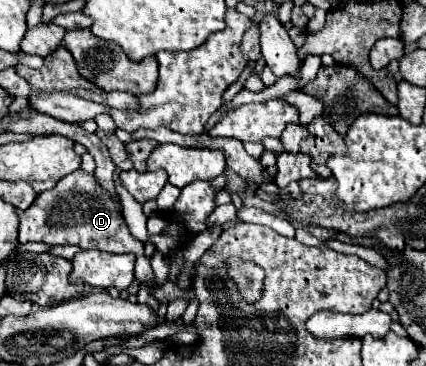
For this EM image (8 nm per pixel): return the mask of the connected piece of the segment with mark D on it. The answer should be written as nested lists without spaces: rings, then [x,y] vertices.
[[[82,169],[62,177],[50,191],[40,193],[32,207],[20,211],[18,241],[40,241],[46,245],[78,245],[80,249],[98,249],[108,253],[134,253],[135,277],[144,285],[154,281],[150,257],[144,253],[144,243],[132,237],[122,217],[122,205],[104,187],[100,187],[94,173],[86,173]]]

